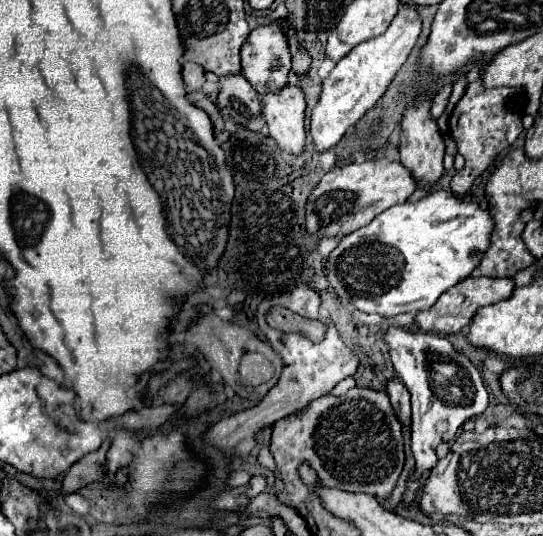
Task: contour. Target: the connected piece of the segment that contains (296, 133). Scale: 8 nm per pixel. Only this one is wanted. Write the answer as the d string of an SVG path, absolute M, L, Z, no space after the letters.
M286 85L276 93L262 95L262 115L268 135L288 153L298 155L304 147L304 93L296 85Z

